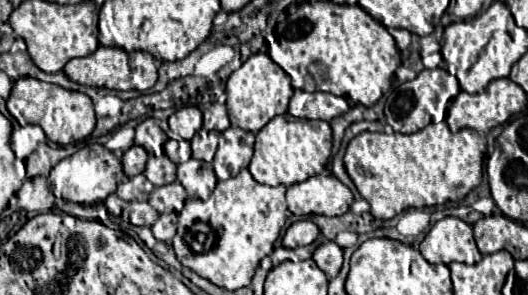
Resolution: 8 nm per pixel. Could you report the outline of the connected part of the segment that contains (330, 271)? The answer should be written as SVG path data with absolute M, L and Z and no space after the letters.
M323 241L323 245L313 253L313 261L329 279L333 279L343 265L343 249L333 241Z

